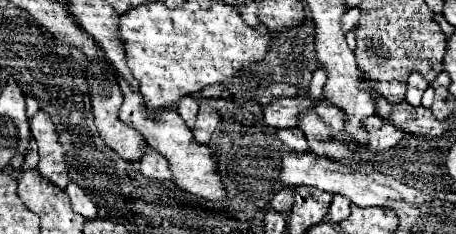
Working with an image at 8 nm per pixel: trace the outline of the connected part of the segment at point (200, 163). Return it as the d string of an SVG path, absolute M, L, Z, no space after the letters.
M117 74L117 82L119 82L119 88L123 92L123 106L119 110L119 118L135 128L143 138L145 142L155 148L161 156L167 158L169 166L171 166L171 172L173 172L173 182L191 192L191 194L197 194L201 198L207 198L207 200L223 200L225 198L225 190L223 190L223 184L221 184L221 178L217 174L217 168L215 168L215 162L211 158L211 150L207 144L199 144L195 142L193 138L193 132L191 128L187 128L187 124L183 122L183 118L179 118L179 112L177 110L171 110L171 108L163 108L163 110L151 110L145 102L143 102L143 96L141 92L135 92L131 88L131 84L127 80L121 78L121 74Z

